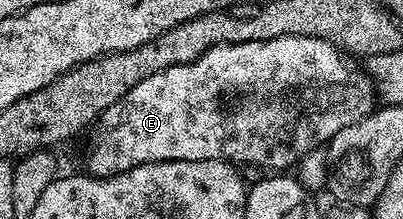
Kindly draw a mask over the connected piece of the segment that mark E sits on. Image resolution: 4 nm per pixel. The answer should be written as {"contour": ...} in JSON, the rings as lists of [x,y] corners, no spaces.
{"contour":[[[285,35],[275,39],[261,39],[260,41],[244,41],[243,43],[222,43],[218,47],[208,49],[196,61],[184,65],[172,65],[172,69],[164,69],[160,73],[152,73],[152,77],[144,77],[124,97],[120,97],[110,108],[103,111],[100,116],[102,128],[98,131],[98,143],[90,147],[86,155],[85,170],[95,177],[103,175],[115,175],[121,171],[140,165],[141,163],[155,163],[164,159],[176,159],[178,161],[202,161],[204,159],[224,159],[231,165],[243,165],[251,163],[254,167],[270,167],[271,172],[282,173],[292,168],[307,153],[315,150],[319,145],[329,144],[330,139],[340,129],[350,127],[356,121],[360,121],[371,111],[375,110],[376,84],[369,74],[361,66],[358,67],[348,58],[347,52],[335,43],[329,43],[327,39],[317,39],[308,35]]]}

